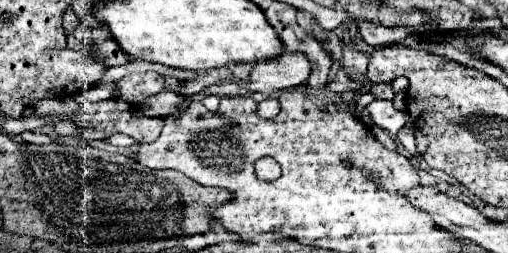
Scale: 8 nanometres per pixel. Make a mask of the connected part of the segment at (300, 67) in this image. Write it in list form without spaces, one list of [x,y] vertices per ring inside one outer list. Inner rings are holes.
[[[281,52],[277,60],[267,60],[261,64],[255,64],[253,70],[249,72],[249,82],[229,78],[225,84],[213,84],[205,88],[199,94],[187,96],[185,102],[201,102],[205,96],[215,94],[215,96],[245,96],[247,92],[263,92],[263,94],[275,94],[279,90],[295,88],[303,84],[309,78],[311,64],[301,52]]]

